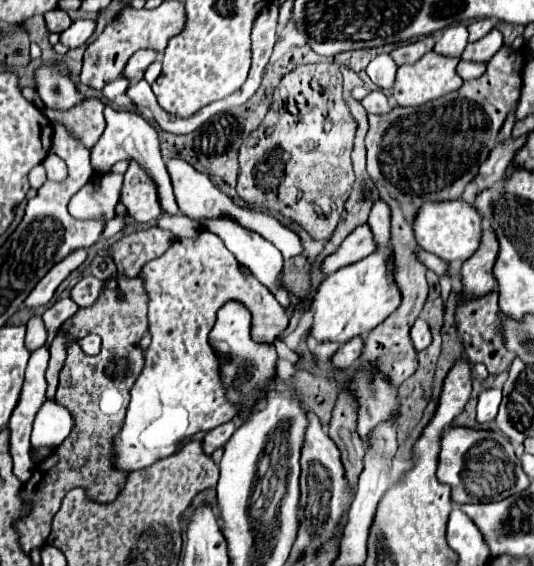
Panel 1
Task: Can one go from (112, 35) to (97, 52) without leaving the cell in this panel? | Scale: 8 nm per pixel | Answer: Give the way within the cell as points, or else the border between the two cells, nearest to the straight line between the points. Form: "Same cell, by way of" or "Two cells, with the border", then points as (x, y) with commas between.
Same cell, by way of (105, 43)

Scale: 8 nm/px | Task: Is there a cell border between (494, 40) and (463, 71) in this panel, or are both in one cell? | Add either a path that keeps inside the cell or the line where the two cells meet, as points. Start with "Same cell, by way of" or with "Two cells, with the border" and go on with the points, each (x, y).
Two cells, with the border (461, 59), (473, 63), (486, 64)

